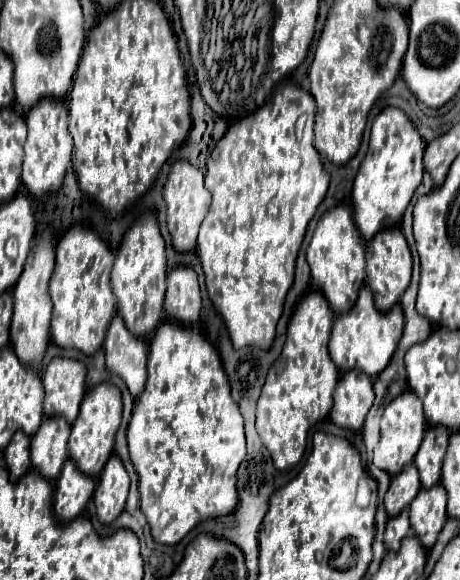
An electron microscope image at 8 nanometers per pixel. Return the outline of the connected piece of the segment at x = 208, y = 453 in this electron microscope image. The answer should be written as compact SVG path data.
M171 320L163 322L157 332L153 334L153 340L151 340L151 346L149 346L149 360L147 360L147 372L149 372L149 378L147 378L147 384L145 384L145 390L143 394L137 398L135 406L133 406L133 416L131 416L131 422L129 422L129 428L127 428L127 438L129 438L129 452L131 452L131 460L133 460L133 466L139 474L139 492L141 492L141 512L145 514L149 526L151 526L151 534L155 538L155 542L161 542L161 544L177 544L197 522L201 520L207 520L207 518L215 518L215 516L223 516L223 514L229 514L235 510L237 506L237 478L235 478L235 472L239 468L239 464L243 462L245 458L245 432L243 432L243 424L245 424L245 418L239 410L239 406L233 402L231 398L231 388L229 388L229 382L225 380L225 370L221 368L221 358L219 358L219 352L215 350L215 346L195 328L181 328L181 324L173 324Z

